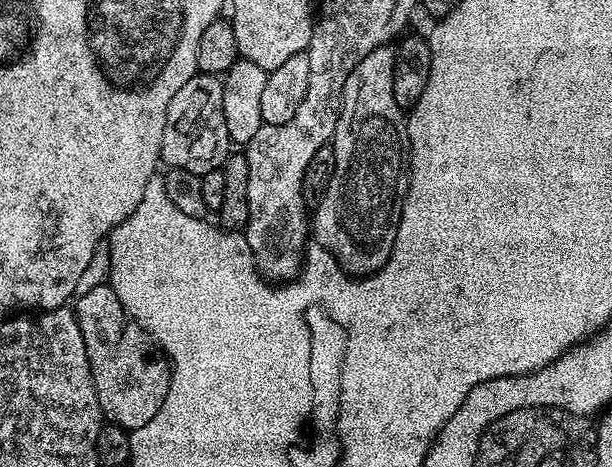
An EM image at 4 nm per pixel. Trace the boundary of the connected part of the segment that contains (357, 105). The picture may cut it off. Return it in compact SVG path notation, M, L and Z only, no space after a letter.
M386 45L367 53L347 77L341 94L341 112L331 140L331 174L325 184L321 202L311 215L312 238L330 251L344 271L354 277L371 275L389 260L395 241L397 220L401 218L401 203L409 184L409 138L405 121L406 112L395 101L391 89L395 50Z

